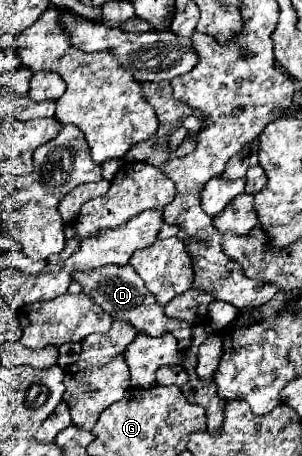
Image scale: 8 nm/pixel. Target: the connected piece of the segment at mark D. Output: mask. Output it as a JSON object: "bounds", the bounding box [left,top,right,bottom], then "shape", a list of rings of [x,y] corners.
{"bounds":[73,265,193,353],"shape":[[[107,265],[101,269],[81,271],[81,273],[75,273],[73,279],[79,281],[83,285],[83,291],[89,293],[93,297],[93,301],[97,305],[101,305],[111,317],[127,321],[129,325],[133,325],[137,329],[137,333],[143,333],[149,337],[161,337],[165,333],[171,333],[171,335],[175,335],[181,353],[185,353],[189,349],[189,345],[193,341],[193,325],[187,321],[165,317],[163,307],[157,303],[153,293],[149,293],[149,289],[145,287],[145,283],[141,281],[141,277],[135,273],[135,269],[131,265],[125,265],[125,267]]]}

